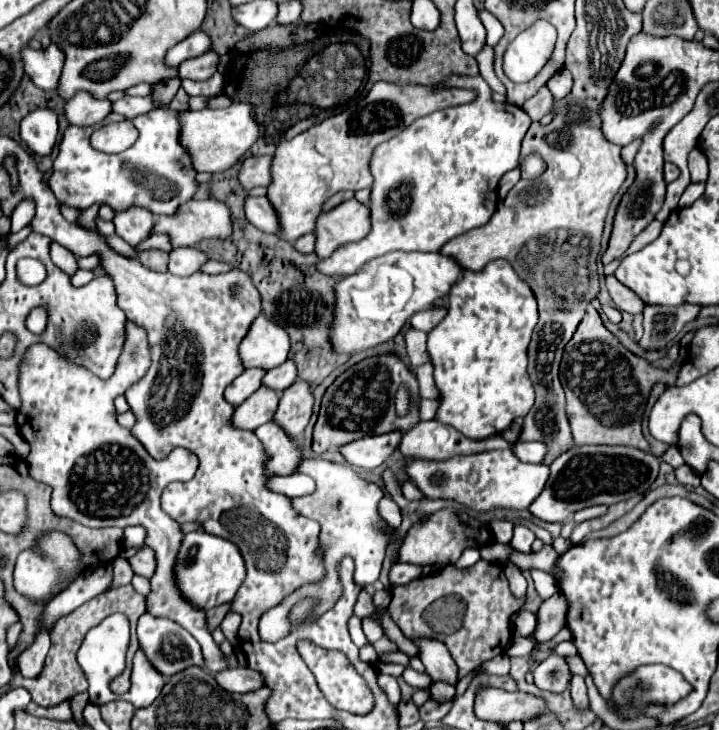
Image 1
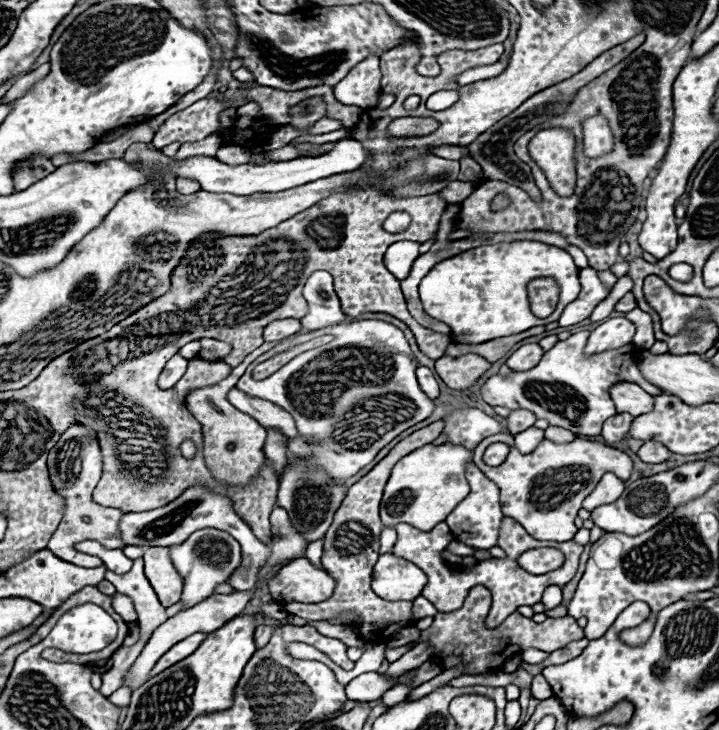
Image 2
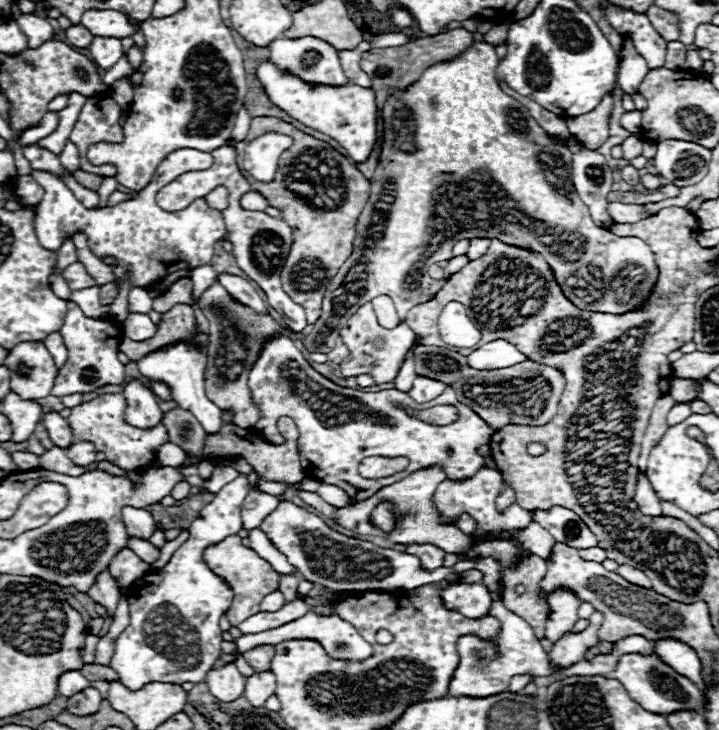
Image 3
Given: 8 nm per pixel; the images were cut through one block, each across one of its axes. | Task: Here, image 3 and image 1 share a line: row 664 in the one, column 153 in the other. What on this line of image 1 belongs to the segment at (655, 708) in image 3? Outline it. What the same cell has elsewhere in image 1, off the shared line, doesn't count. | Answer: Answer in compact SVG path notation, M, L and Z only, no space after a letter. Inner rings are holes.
M144 614L138 620L136 634L138 634L140 650L146 654L148 662L154 666L154 670L158 670L164 678L170 678L188 666L206 668L202 648L196 642L196 638L192 638L192 634L188 634L182 626L176 626L176 622L172 622L168 618L156 618L152 614Z

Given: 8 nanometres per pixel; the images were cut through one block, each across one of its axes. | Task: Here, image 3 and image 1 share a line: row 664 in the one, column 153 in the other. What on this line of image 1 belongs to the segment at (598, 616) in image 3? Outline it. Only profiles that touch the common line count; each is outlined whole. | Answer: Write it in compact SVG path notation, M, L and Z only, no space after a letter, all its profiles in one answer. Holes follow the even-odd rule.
M148 546L140 548L132 558L128 558L128 562L130 562L134 574L146 576L146 578L150 578L150 576L154 574L154 568L156 568L154 562L156 562L156 560L154 560L154 554L152 554L152 550L150 550Z

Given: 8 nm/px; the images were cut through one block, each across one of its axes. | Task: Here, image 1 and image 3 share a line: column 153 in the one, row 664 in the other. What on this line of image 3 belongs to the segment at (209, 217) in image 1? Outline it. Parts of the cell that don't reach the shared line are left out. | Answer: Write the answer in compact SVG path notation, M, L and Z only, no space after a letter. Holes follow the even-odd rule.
M226 664L218 670L210 670L206 676L206 684L210 688L210 694L214 694L218 700L232 702L242 696L246 678L238 672L234 664Z

